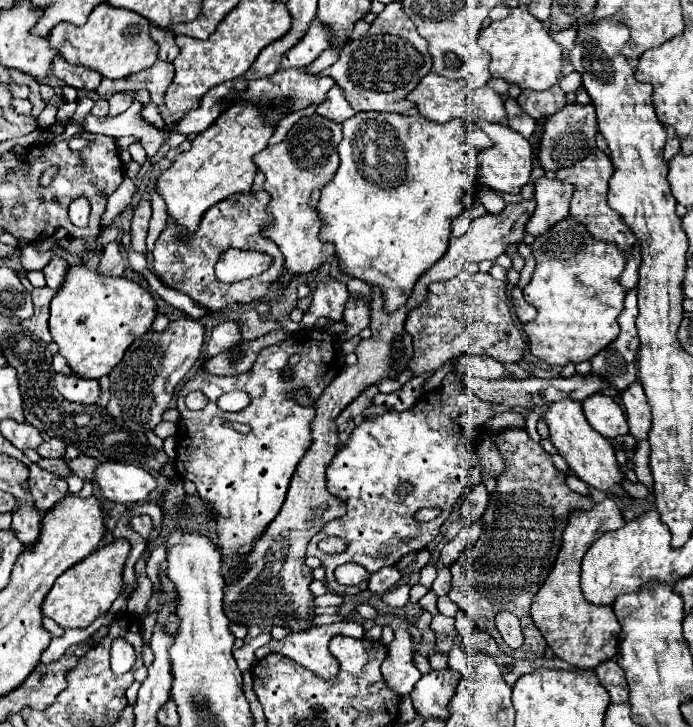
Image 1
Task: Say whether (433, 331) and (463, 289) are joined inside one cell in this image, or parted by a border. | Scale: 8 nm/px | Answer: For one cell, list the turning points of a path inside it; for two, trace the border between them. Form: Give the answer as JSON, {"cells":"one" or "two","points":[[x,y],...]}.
{"cells":"one","points":[[442,321]]}

